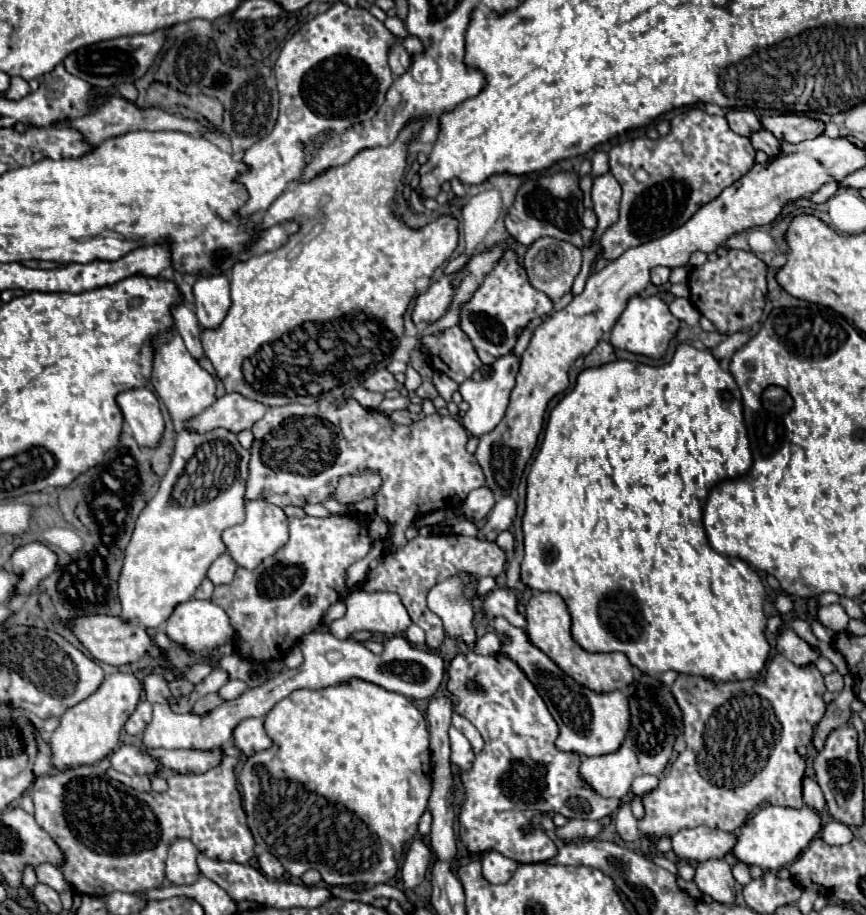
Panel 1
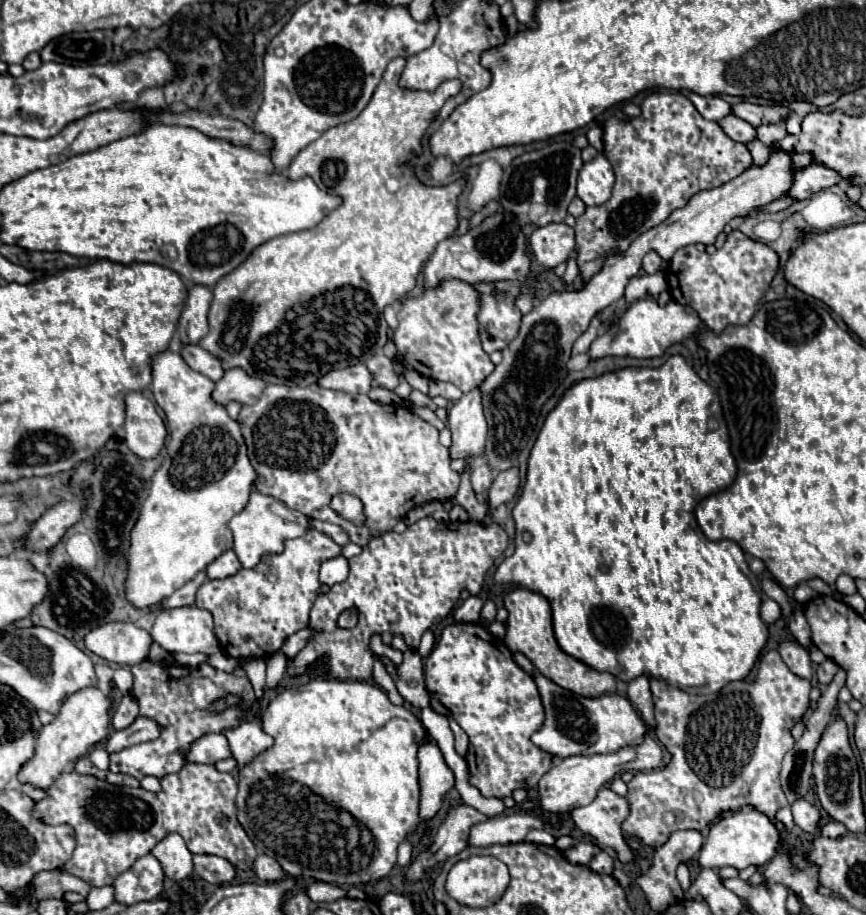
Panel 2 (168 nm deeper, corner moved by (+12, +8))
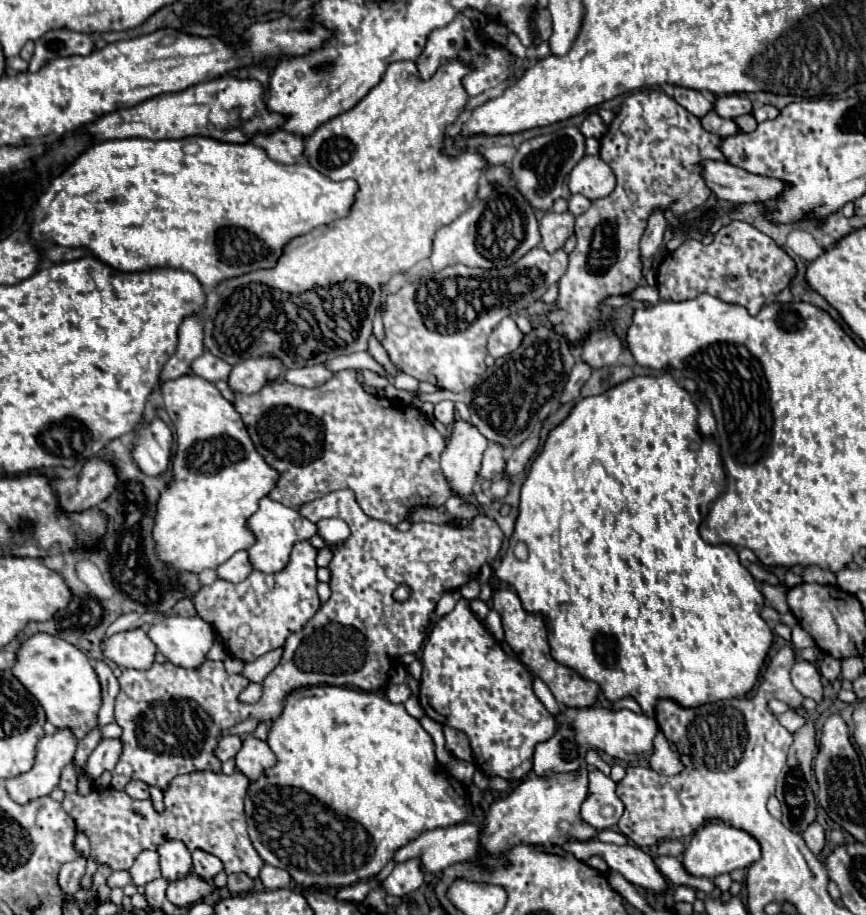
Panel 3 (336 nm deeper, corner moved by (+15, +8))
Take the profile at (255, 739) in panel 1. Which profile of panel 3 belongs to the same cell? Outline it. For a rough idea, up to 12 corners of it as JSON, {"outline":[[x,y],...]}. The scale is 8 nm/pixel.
{"outline":[[243,737],[237,769],[255,781],[277,761],[269,745]]}

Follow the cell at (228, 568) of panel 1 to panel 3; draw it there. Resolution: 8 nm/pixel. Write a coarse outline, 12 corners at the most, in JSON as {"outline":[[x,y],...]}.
{"outline":[[237,551],[217,567],[217,577],[239,583],[251,571],[247,553]]}

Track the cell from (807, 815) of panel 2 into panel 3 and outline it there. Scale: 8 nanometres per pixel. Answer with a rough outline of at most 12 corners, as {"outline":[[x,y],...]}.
{"outline":[[815,821],[803,831],[807,847],[817,855],[825,847],[823,827]]}

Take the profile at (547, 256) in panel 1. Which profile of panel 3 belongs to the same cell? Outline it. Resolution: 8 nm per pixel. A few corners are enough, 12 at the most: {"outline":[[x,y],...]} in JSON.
{"outline":[[549,211],[539,221],[541,247],[555,253],[573,235],[575,217]]}

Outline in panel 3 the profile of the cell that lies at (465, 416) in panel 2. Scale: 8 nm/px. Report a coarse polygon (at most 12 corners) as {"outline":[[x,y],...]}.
{"outline":[[453,421],[441,469],[455,495],[469,497],[489,441]]}

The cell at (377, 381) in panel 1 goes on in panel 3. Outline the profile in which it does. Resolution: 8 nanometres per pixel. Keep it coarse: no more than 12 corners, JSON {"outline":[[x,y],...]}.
{"outline":[[323,365],[289,369],[283,381],[319,387],[335,373]]}

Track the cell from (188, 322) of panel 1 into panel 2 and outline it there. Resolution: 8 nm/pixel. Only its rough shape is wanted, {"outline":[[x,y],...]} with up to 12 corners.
{"outline":[[184,345],[180,355],[194,371],[220,381],[220,361],[200,345]]}

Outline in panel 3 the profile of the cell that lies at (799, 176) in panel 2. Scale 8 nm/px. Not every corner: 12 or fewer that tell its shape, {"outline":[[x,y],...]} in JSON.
{"outline":[[705,161],[719,199],[769,203],[789,187],[721,161]]}

